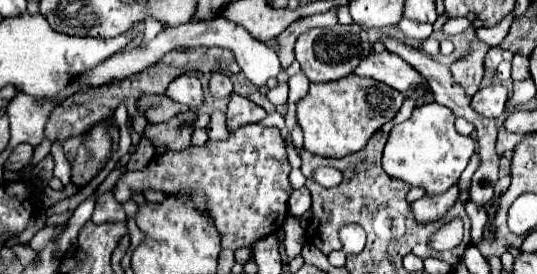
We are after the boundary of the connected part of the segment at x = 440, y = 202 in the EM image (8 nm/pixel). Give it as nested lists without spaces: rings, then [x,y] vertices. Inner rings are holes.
[[[454,183],[444,195],[424,195],[422,199],[412,203],[412,213],[416,221],[430,223],[434,219],[440,219],[446,215],[446,211],[456,203],[458,199],[458,183]]]

